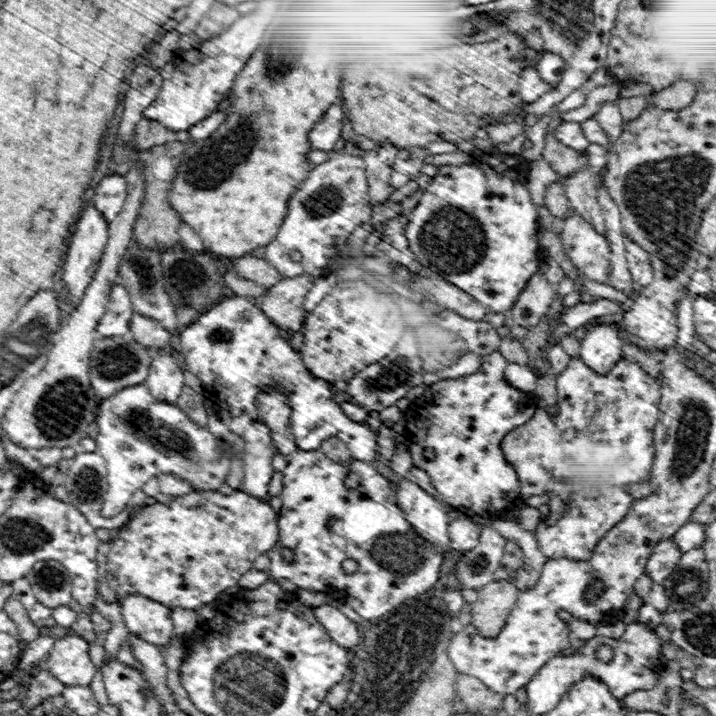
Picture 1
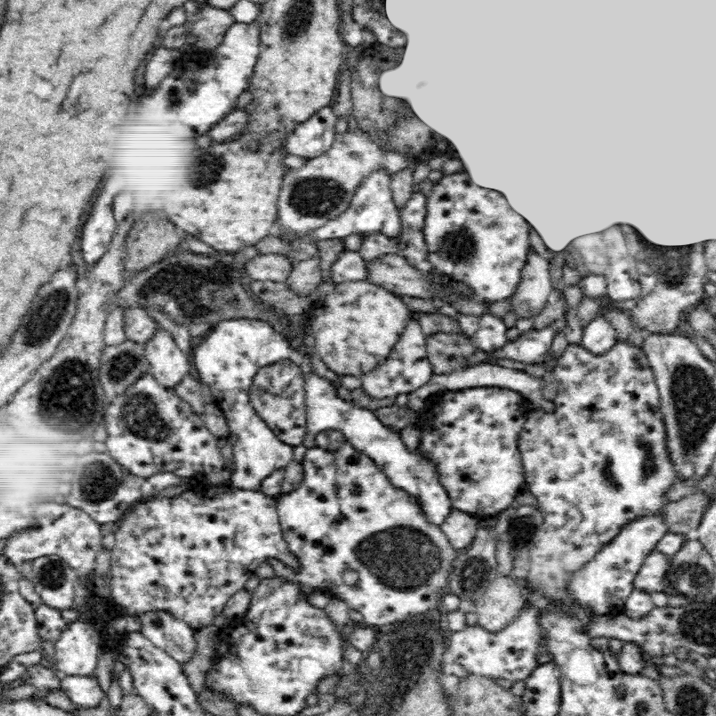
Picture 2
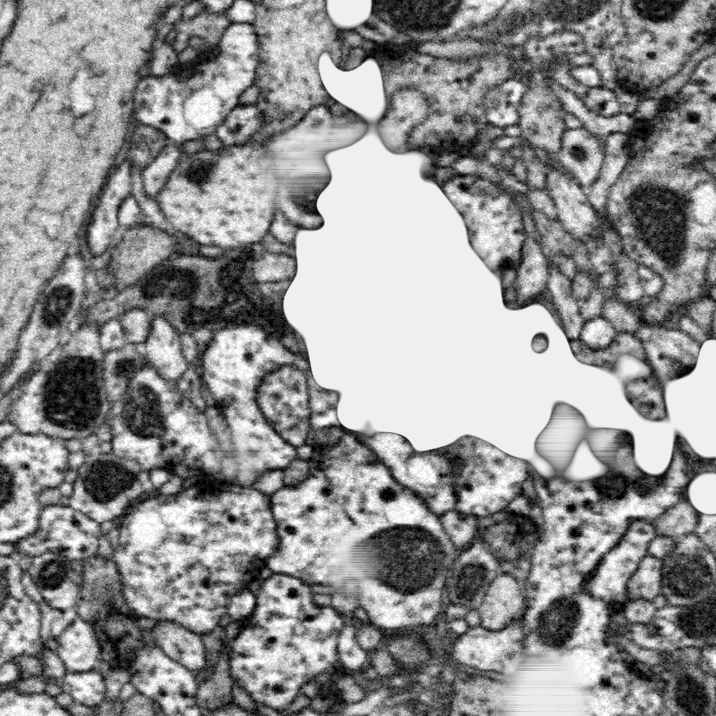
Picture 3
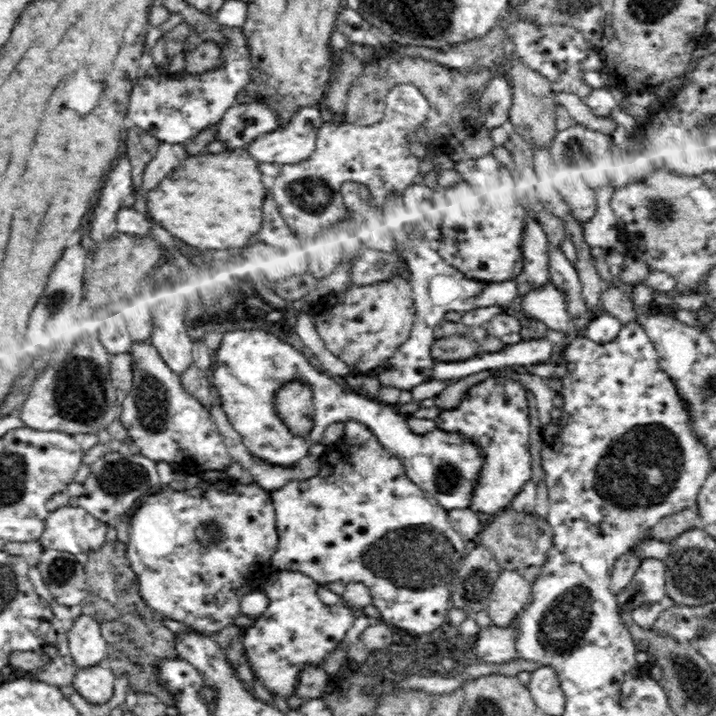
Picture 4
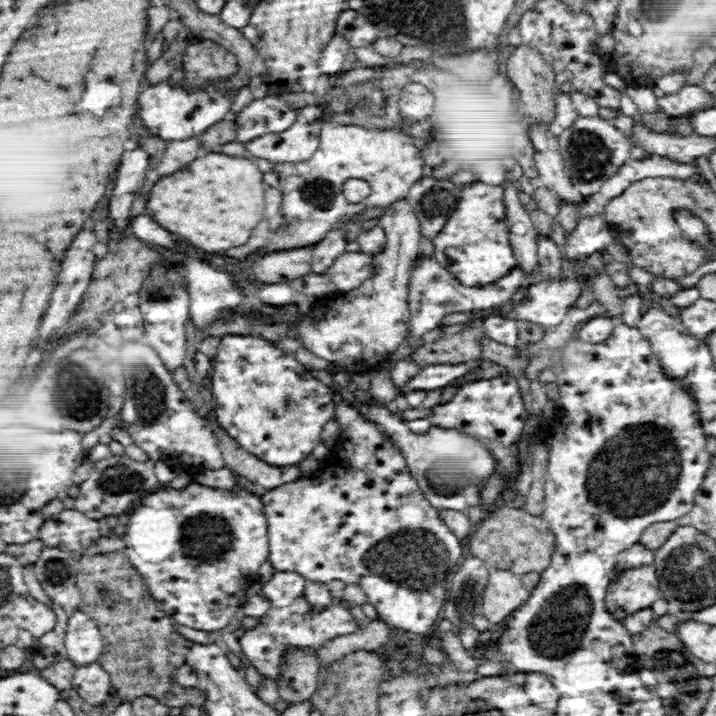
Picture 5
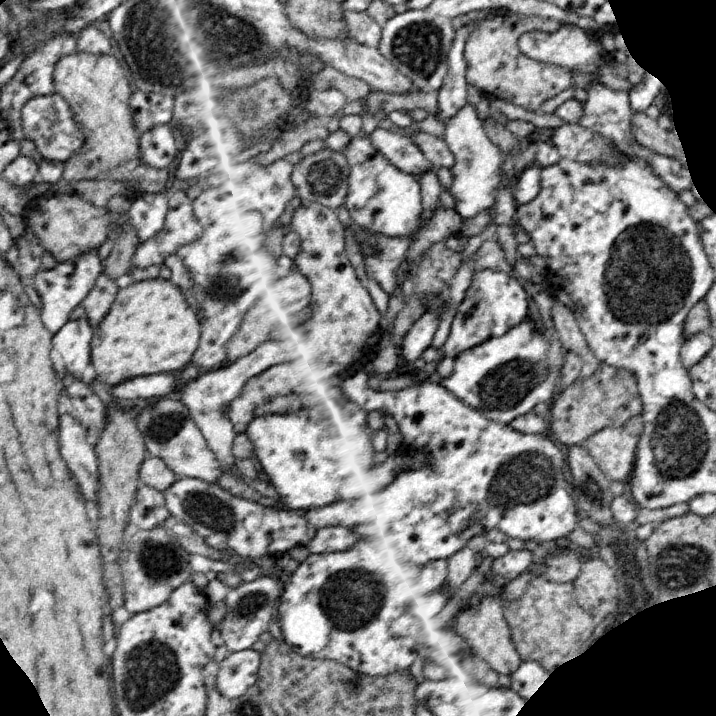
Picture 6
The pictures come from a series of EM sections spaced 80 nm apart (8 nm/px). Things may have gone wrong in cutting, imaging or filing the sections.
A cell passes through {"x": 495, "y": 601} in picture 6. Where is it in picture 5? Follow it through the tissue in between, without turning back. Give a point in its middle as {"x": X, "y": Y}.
{"x": 299, "y": 682}

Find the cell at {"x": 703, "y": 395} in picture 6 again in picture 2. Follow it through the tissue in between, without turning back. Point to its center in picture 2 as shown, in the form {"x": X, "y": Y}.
{"x": 651, "y": 576}

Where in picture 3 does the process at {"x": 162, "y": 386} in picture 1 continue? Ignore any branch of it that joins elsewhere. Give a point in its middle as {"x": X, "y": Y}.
{"x": 164, "y": 352}

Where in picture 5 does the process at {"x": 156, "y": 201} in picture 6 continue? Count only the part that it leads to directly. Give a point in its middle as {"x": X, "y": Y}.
{"x": 265, "y": 116}

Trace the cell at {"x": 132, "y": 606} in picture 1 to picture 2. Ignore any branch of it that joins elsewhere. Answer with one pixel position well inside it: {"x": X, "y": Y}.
{"x": 167, "y": 632}

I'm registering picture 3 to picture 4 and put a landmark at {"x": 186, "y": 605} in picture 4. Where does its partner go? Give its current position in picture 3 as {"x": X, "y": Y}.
{"x": 180, "y": 607}

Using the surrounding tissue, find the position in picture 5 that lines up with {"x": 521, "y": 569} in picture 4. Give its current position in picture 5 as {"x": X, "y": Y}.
{"x": 515, "y": 571}

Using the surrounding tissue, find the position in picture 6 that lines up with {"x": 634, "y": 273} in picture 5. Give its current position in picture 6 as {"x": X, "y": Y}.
{"x": 524, "y": 118}

